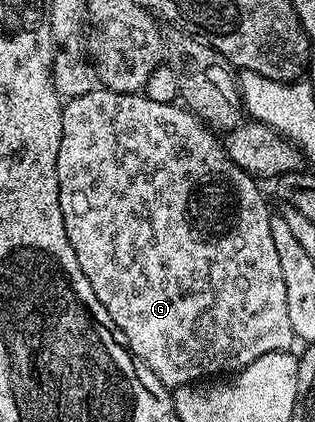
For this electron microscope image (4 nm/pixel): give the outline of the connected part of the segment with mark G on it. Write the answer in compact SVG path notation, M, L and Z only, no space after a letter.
M95 86L88 94L71 96L62 106L62 133L60 134L60 154L56 154L56 178L60 186L60 214L64 214L64 230L68 234L68 242L72 242L72 250L76 250L76 262L80 262L80 270L84 270L84 278L92 285L92 294L100 298L100 306L108 310L112 322L120 326L120 334L124 334L126 344L133 352L135 359L144 362L160 382L171 390L179 388L182 384L193 384L195 382L205 381L207 378L218 378L223 374L233 374L239 372L241 368L246 368L256 358L264 358L264 354L273 352L284 352L293 349L296 344L296 337L292 330L292 322L288 318L288 293L284 291L284 273L280 271L280 258L276 255L276 246L272 242L272 226L270 218L272 209L266 205L266 200L262 197L262 192L258 189L259 181L250 173L245 172L236 162L228 158L225 147L212 136L214 135L193 112L177 103L165 104L164 102L152 102L145 94L136 92L113 92L101 86Z

